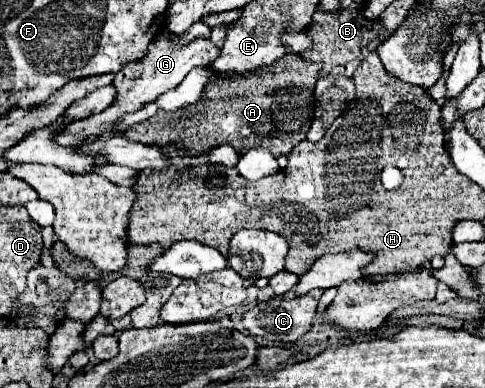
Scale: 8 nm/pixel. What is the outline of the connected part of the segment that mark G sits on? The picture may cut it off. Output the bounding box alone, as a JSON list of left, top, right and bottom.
[57,31,221,145]

